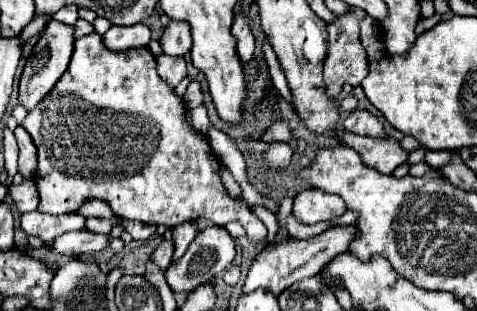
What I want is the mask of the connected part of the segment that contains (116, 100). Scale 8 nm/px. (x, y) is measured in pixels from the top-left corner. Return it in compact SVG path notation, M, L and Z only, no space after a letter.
M97 33L77 39L67 73L61 75L57 85L21 121L23 129L31 135L37 147L39 163L33 177L39 191L37 211L65 215L75 213L81 203L89 199L101 199L109 203L119 219L161 223L167 227L175 227L191 219L209 219L215 225L241 221L251 241L263 241L267 237L265 225L245 203L227 195L207 137L189 127L185 113L187 109L183 99L177 97L175 91L157 75L155 57L147 47L109 51Z

